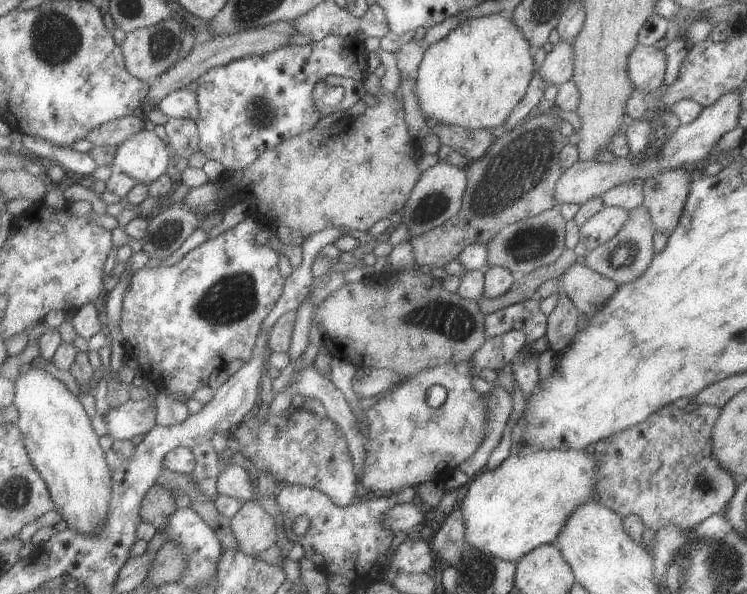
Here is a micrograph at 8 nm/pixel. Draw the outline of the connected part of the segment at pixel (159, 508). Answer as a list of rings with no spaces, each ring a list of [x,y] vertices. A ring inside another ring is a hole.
[[[156,484],[146,494],[141,516],[145,522],[149,522],[156,529],[162,530],[179,508],[177,494],[172,493],[163,485]]]

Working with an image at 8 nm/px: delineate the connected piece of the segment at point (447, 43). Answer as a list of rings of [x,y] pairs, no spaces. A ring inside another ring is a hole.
[[[504,12],[475,17],[456,28],[447,38],[432,44],[420,64],[415,94],[429,121],[439,125],[459,125],[466,129],[494,129],[507,124],[508,118],[528,93],[533,80],[533,48],[524,32]]]

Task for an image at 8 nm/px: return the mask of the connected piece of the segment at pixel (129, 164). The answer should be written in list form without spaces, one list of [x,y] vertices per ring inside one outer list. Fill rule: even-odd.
[[[141,129],[118,144],[114,163],[121,172],[148,185],[161,178],[171,164],[173,152],[152,130]]]

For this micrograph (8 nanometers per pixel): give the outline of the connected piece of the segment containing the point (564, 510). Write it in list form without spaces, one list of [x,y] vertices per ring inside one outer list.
[[[529,450],[505,459],[497,468],[479,472],[471,478],[461,502],[468,534],[466,542],[497,558],[519,562],[541,545],[555,544],[566,521],[574,511],[591,499],[596,488],[596,465],[593,453],[575,450]]]

